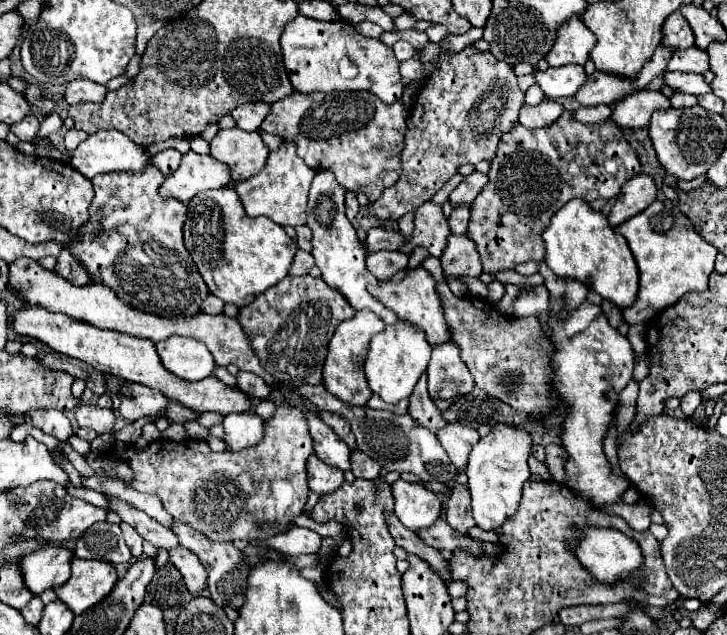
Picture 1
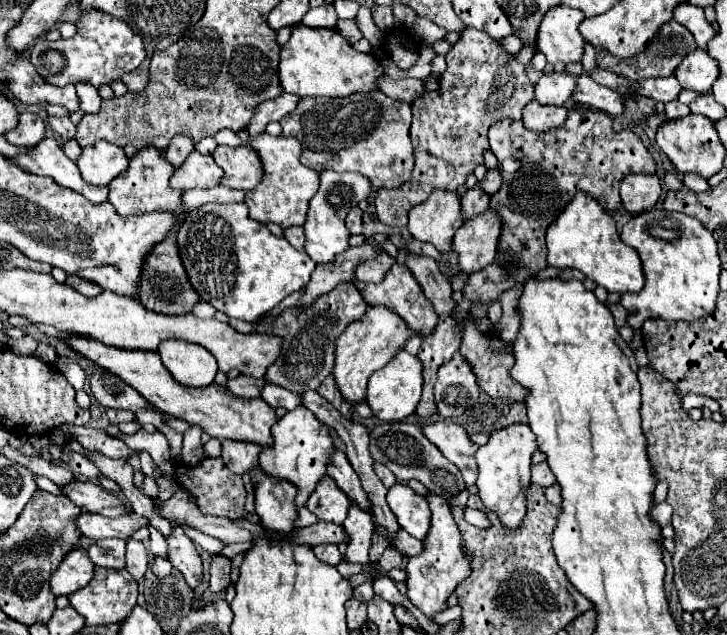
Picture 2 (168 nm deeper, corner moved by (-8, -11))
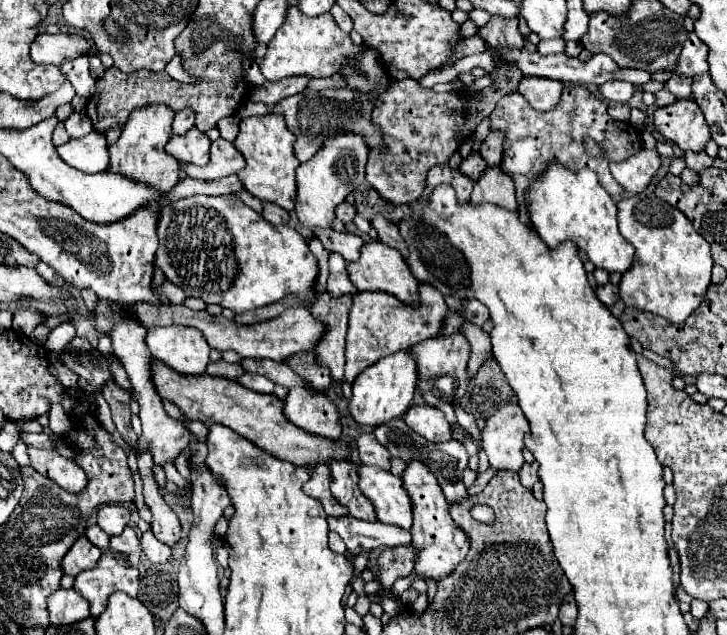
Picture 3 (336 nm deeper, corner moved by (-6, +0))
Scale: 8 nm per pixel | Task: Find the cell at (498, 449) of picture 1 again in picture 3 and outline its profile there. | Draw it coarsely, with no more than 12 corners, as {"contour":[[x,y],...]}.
{"contour":[[517,404],[487,418],[483,450],[501,470],[523,466],[529,420]]}

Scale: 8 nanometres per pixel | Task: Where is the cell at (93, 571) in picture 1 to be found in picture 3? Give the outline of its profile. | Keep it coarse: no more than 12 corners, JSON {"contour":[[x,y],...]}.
{"contour":[[117,552],[75,576],[97,618],[113,592],[137,596],[137,568]]}

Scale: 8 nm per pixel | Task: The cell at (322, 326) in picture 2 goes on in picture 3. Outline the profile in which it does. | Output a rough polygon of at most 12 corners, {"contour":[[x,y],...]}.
{"contour":[[329,256],[327,290],[333,298],[359,290],[347,274],[343,256]]}

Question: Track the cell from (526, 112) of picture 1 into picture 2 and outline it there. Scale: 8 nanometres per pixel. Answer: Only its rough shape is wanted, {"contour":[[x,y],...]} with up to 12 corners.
{"contour":[[535,99],[523,107],[531,131],[551,131],[567,119],[565,107]]}

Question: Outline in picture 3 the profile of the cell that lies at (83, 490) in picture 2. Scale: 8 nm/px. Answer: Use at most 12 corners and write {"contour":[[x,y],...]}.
{"contour":[[29,446],[31,466],[75,494],[85,472],[59,452]]}

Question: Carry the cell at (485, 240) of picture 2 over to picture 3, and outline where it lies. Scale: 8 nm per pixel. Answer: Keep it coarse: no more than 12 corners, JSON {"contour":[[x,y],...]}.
{"contour":[[487,168],[469,204],[517,210],[513,182],[499,168]]}

